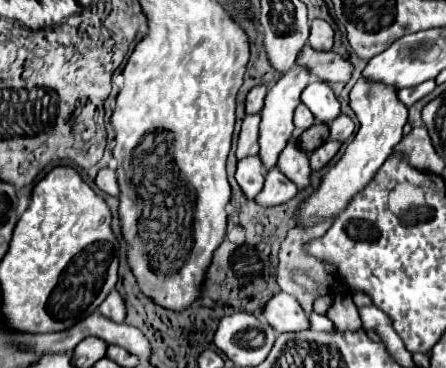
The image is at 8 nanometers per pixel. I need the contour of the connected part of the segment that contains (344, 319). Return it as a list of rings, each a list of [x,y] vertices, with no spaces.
[[[343,293],[343,295],[337,295],[331,303],[331,307],[327,309],[325,317],[331,319],[331,323],[339,329],[339,331],[345,331],[345,329],[359,329],[361,327],[361,319],[359,319],[359,313],[357,313],[357,307],[351,299],[349,293]]]

